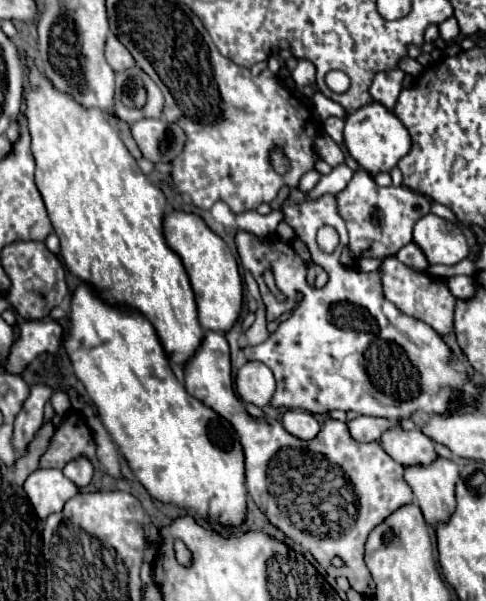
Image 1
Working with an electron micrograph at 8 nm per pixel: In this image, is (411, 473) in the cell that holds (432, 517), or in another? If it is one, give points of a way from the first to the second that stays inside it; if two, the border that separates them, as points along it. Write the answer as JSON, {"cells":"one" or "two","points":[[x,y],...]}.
{"cells":"one","points":[[426,495]]}

